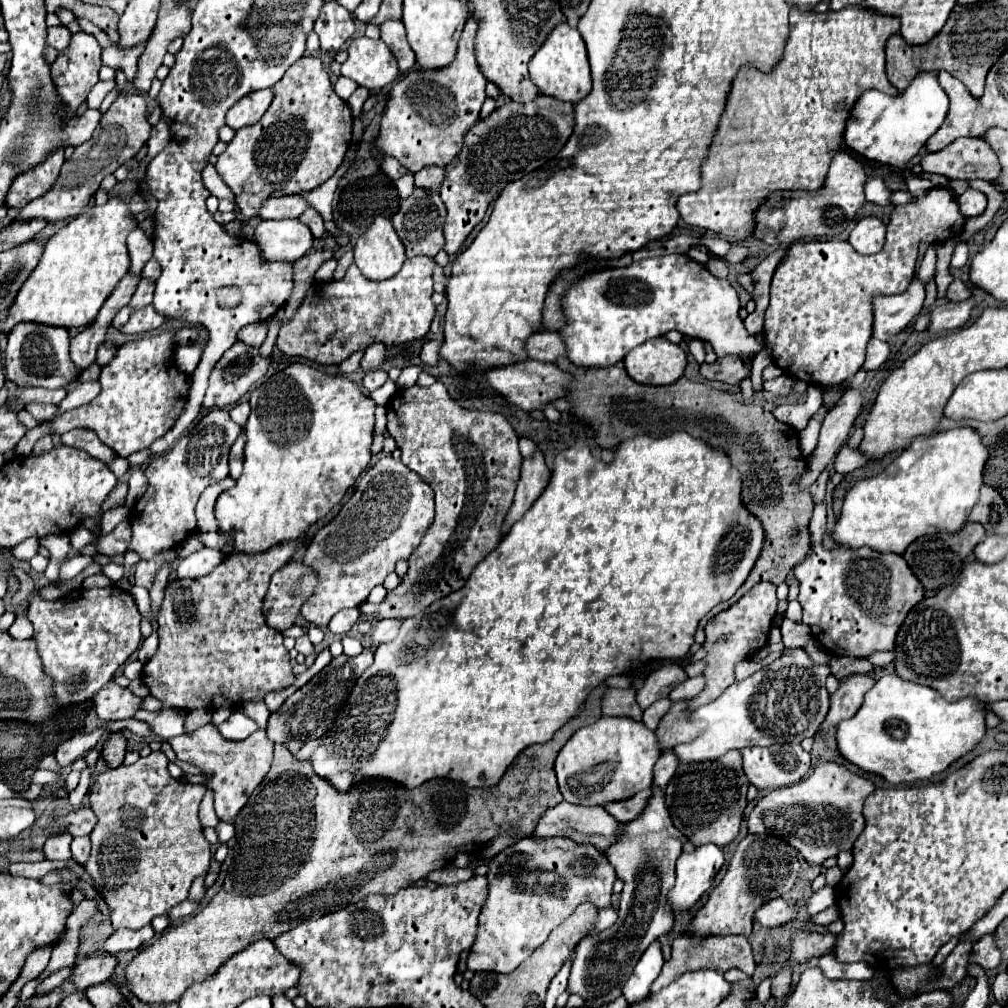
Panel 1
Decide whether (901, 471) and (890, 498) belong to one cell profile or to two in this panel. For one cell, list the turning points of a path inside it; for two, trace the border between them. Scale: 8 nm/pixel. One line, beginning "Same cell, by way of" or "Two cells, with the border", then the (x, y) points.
Same cell, by way of (895, 485)

